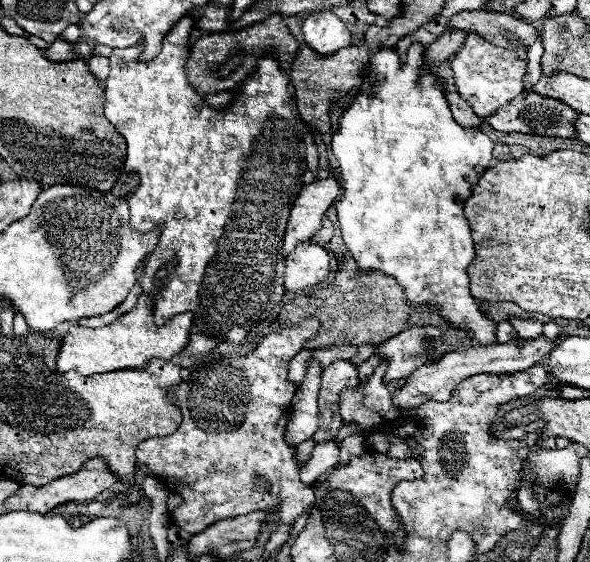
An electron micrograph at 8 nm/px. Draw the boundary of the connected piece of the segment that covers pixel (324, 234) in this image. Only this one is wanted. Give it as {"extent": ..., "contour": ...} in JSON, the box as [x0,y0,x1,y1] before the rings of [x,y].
{"extent":[311,217,333,245],"contour":[[[325,217],[323,219],[323,227],[315,233],[315,237],[311,237],[311,241],[315,241],[317,245],[325,245],[331,237],[333,237],[333,223]]]}

